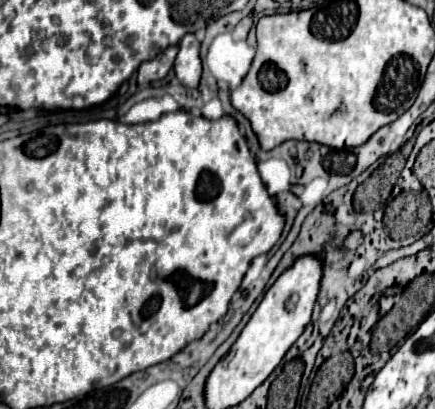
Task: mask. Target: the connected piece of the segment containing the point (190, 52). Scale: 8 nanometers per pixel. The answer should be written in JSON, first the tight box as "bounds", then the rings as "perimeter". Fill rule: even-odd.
{"bounds":[175,33,201,87],"perimeter":[[[187,33],[179,43],[179,55],[175,59],[175,75],[185,87],[197,87],[201,79],[201,59],[199,41],[193,33]]]}

